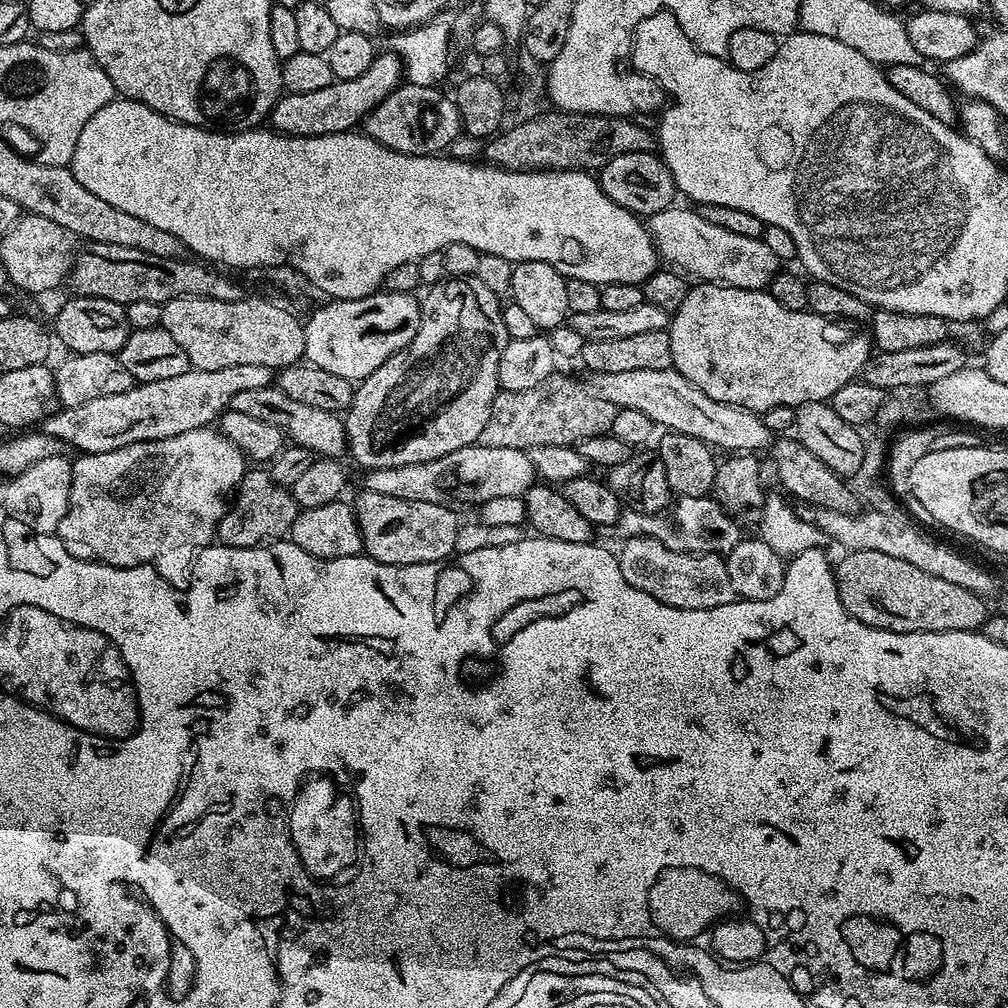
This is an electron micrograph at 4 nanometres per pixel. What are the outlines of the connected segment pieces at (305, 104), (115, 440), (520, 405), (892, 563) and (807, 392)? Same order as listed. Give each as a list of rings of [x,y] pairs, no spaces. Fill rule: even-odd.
[[[384,50],[370,64],[369,69],[361,77],[333,80],[325,89],[314,90],[313,93],[285,93],[277,100],[269,116],[271,127],[288,136],[316,137],[330,133],[344,133],[357,127],[380,105],[403,79],[403,64],[400,56]]]
[[[226,366],[226,370],[192,368],[186,374],[178,374],[178,378],[165,378],[162,382],[149,384],[136,382],[130,390],[122,390],[122,394],[102,394],[102,398],[82,402],[82,406],[61,407],[44,420],[42,430],[51,437],[61,440],[69,449],[77,448],[75,450],[77,453],[102,454],[106,450],[118,450],[134,442],[174,438],[174,434],[186,434],[186,430],[198,430],[215,425],[221,412],[228,408],[230,398],[234,398],[234,394],[240,393],[241,390],[269,387],[273,380],[273,369],[266,366]]]
[[[554,374],[550,378],[538,382],[538,386],[534,386],[530,390],[497,392],[492,403],[490,422],[486,422],[486,430],[482,430],[479,443],[486,446],[531,450],[542,446],[579,446],[586,438],[611,433],[617,409],[614,402],[606,402],[606,398],[598,395],[587,383],[579,384],[572,376],[560,375]]]
[[[875,550],[845,551],[842,556],[840,564],[838,560],[834,568],[838,598],[842,598],[842,606],[848,613],[871,628],[881,628],[887,632],[975,632],[983,629],[990,614],[990,608],[984,605],[985,597],[973,592],[967,583],[955,580],[945,582],[934,574],[926,574],[926,570],[920,570],[908,561]]]
[[[700,282],[689,287],[682,306],[678,306],[678,310],[671,317],[667,334],[670,338],[670,350],[672,351],[672,367],[684,375],[687,380],[694,382],[694,386],[698,386],[698,390],[702,390],[702,394],[710,394],[710,398],[718,398],[718,402],[742,406],[751,412],[763,414],[774,406],[790,406],[797,409],[801,404],[809,404],[819,400],[831,401],[832,395],[838,390],[842,390],[842,386],[846,386],[851,380],[857,379],[863,373],[873,355],[874,345],[865,333],[863,336],[860,332],[847,332],[844,328],[847,327],[843,323],[828,320],[825,316],[819,316],[807,310],[803,312],[786,310],[786,306],[774,302],[772,293],[768,290],[738,290],[737,288],[727,288],[721,284]]]

